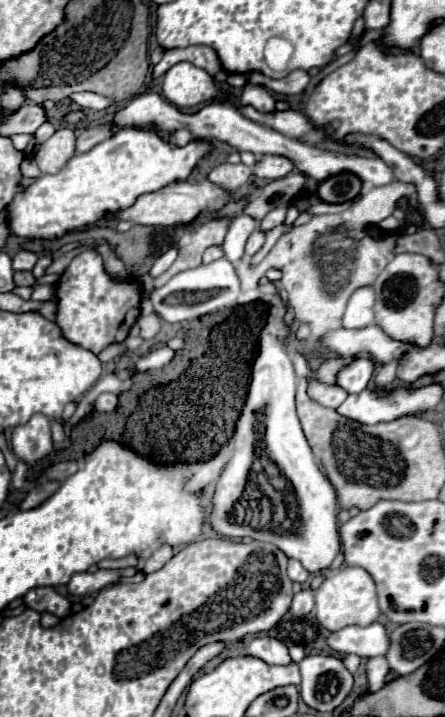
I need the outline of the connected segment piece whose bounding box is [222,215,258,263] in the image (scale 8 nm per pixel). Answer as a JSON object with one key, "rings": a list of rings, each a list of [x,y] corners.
{"rings":[[[240,215],[232,221],[228,233],[226,233],[226,239],[222,243],[222,249],[226,253],[226,259],[232,261],[232,263],[238,263],[244,255],[244,245],[246,245],[246,239],[248,235],[256,229],[256,221],[252,217],[246,217],[246,215]]]}

